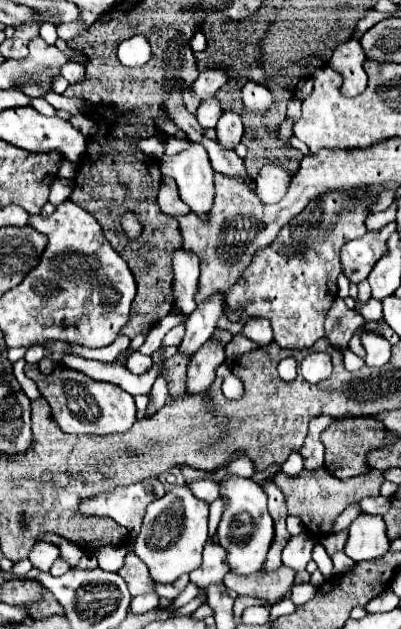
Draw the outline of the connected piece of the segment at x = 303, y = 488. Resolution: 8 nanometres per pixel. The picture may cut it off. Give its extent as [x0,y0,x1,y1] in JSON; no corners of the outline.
[273,469,383,535]

